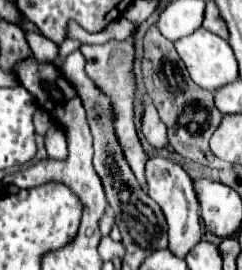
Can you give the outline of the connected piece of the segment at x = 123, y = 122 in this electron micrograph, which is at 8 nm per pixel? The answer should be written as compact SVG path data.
M131 34L127 40L109 40L105 44L99 46L89 46L87 44L87 76L97 84L97 88L109 96L111 100L111 108L113 108L113 128L115 128L115 136L119 140L119 146L123 150L123 156L127 160L127 164L131 166L137 182L141 186L145 186L145 164L149 160L147 152L143 150L139 136L137 136L137 128L135 128L135 110L133 110L133 102L135 102L135 72L133 72L133 62L135 62L135 34Z

